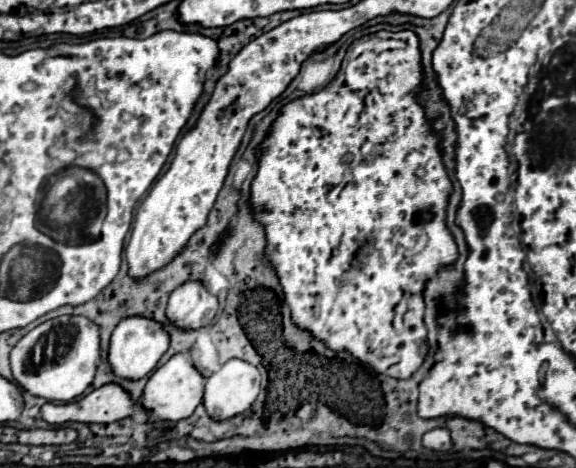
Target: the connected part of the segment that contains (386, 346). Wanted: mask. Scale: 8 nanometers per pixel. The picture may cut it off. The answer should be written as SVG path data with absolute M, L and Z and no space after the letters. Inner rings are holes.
M379 31L373 33L365 39L355 41L341 65L341 71L337 77L319 93L305 95L297 101L287 103L277 121L273 123L271 135L263 141L261 145L261 155L259 155L259 171L253 181L253 195L251 203L257 209L255 217L261 221L265 227L269 227L269 243L273 245L273 257L271 263L277 269L279 281L283 285L285 301L291 307L291 317L301 329L309 329L317 339L325 341L331 349L343 351L347 349L353 353L359 361L371 365L377 373L385 373L395 379L407 379L413 375L413 371L419 369L423 363L423 357L427 353L425 345L425 325L423 325L423 285L425 281L441 267L441 265L451 265L457 259L457 245L449 231L445 229L445 207L447 207L447 195L451 191L451 183L447 179L447 173L441 165L441 153L437 151L437 139L431 133L425 117L423 117L423 107L417 103L417 87L421 83L421 53L419 53L419 41L413 31L399 31L399 33L389 33L389 31ZM345 173L351 173L353 179L345 179ZM331 191L335 191L335 197L329 199ZM407 295L407 321L403 323L401 331L397 333L393 327L395 319L395 307L401 301L401 297Z

